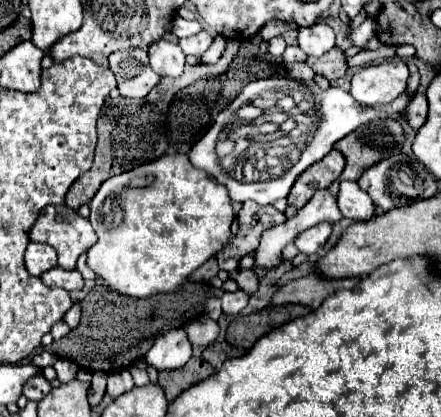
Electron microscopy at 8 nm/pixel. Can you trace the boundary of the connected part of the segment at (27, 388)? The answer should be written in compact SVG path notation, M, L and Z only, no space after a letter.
M34 375L24 383L22 393L30 399L30 401L40 401L44 395L48 395L48 391L52 389L52 385L48 383L48 379L44 375Z

